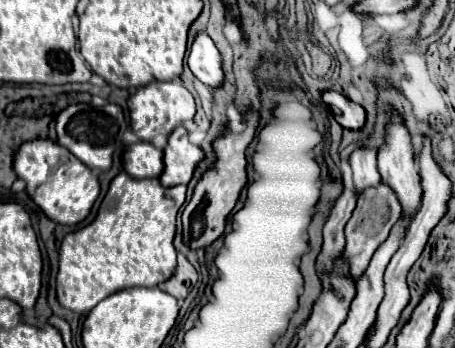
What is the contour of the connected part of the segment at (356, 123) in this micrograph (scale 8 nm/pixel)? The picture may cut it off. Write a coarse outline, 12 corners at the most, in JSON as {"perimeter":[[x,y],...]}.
{"perimeter":[[336,90],[322,102],[344,128],[362,128],[364,108]]}

